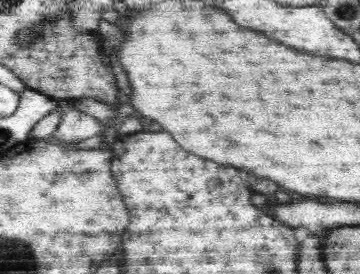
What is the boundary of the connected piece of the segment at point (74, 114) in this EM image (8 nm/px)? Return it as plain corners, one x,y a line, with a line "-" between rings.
72,100
58,101
58,107
62,109
62,122
52,134
67,146
92,136
100,136
104,130
102,123
93,116
76,109
72,102

